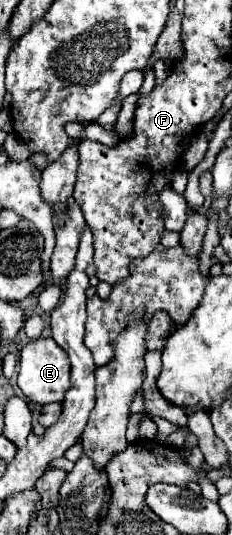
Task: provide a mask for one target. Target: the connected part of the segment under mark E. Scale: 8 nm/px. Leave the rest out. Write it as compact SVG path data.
M36 339L22 347L20 351L20 373L18 373L18 387L22 393L40 405L62 401L64 393L70 389L70 361L62 347L56 345L54 339Z

